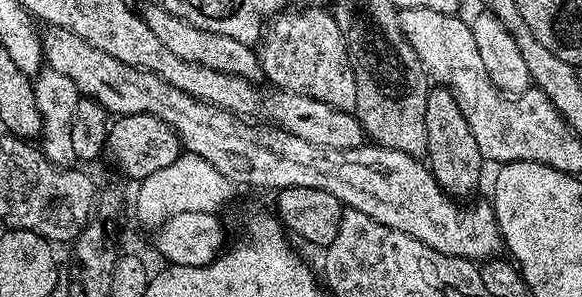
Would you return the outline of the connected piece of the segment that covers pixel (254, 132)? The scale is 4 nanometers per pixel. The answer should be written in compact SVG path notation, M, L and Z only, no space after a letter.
M47 26L41 37L46 65L61 72L61 76L69 76L82 97L101 104L111 116L157 116L157 120L175 130L186 153L209 160L209 164L236 187L256 186L272 192L285 188L321 188L321 192L337 196L344 207L365 212L365 216L397 232L405 232L445 256L486 260L504 249L495 208L490 201L464 204L452 198L439 187L420 159L405 152L374 144L348 150L321 148L321 144L309 144L309 140L301 140L284 130L256 124L197 100L181 92L181 88L173 88L173 84L161 80L161 76L121 64L121 60L109 56L109 52L93 48L89 40L81 40L81 36L60 26Z

